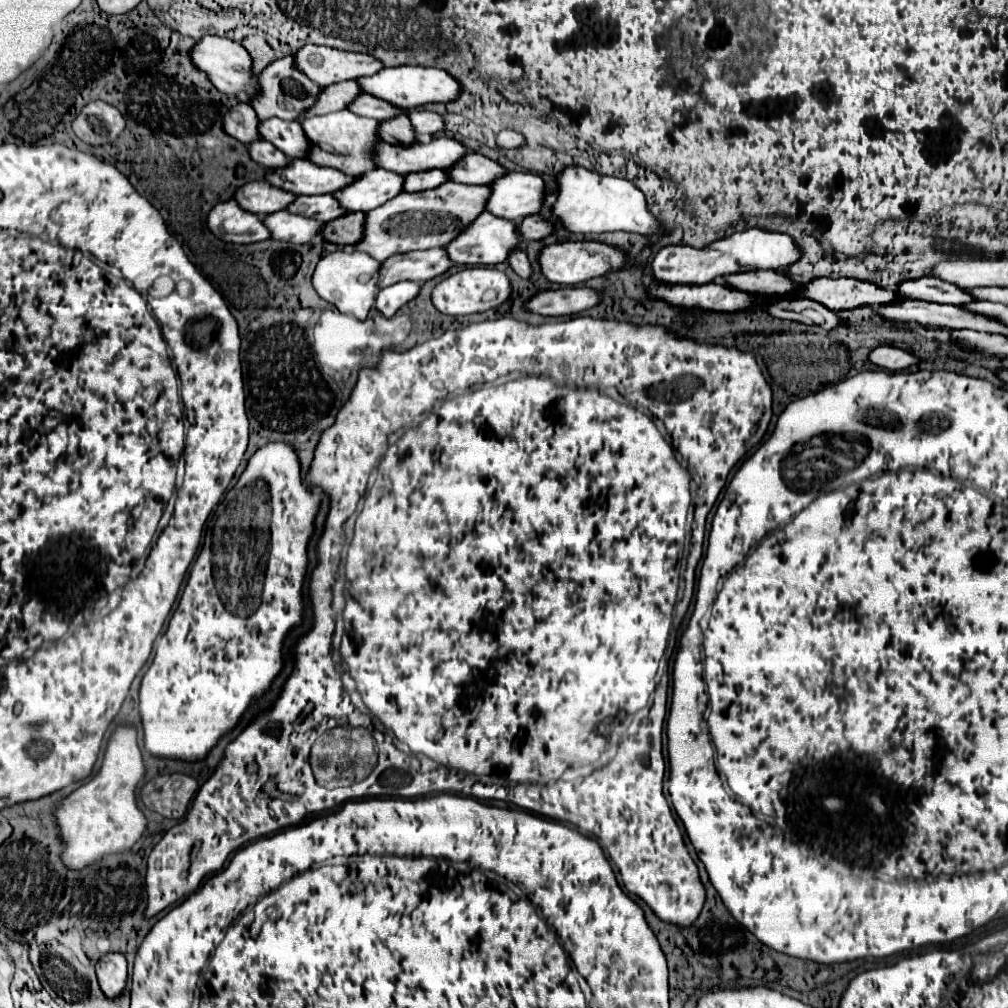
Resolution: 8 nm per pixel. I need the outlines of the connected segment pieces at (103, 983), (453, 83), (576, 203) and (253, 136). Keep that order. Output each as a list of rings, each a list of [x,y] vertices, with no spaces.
[[[119,952],[103,954],[97,962],[97,978],[99,986],[107,998],[115,998],[123,992],[127,982],[127,960]]]
[[[397,66],[397,68],[383,68],[373,76],[359,78],[359,86],[377,98],[383,98],[399,108],[411,110],[415,106],[427,102],[453,102],[461,94],[461,84],[441,68],[425,68],[425,66]]]
[[[569,166],[559,176],[559,192],[553,198],[553,214],[563,226],[575,234],[589,232],[637,232],[643,236],[663,236],[665,228],[647,210],[641,190],[623,178],[601,176],[599,172],[585,170],[581,166]]]
[[[235,104],[225,116],[225,132],[243,144],[251,144],[255,140],[261,140],[259,122],[261,120],[249,104]]]

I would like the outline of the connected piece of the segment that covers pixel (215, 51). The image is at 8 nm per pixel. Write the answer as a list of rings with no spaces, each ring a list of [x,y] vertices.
[[[205,36],[205,38],[199,40],[197,46],[193,48],[191,60],[193,60],[193,64],[195,64],[199,70],[203,70],[203,72],[209,76],[209,80],[213,82],[213,86],[215,86],[219,92],[229,94],[229,96],[235,96],[239,102],[247,102],[247,100],[251,100],[251,98],[257,94],[259,84],[257,84],[257,78],[255,78],[253,72],[251,72],[253,60],[251,60],[249,52],[247,52],[241,44],[237,44],[237,42],[229,40],[229,38]]]

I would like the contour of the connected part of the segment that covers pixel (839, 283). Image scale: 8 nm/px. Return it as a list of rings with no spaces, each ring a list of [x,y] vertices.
[[[817,278],[809,284],[801,284],[797,298],[817,300],[831,310],[851,310],[865,304],[881,306],[901,300],[895,290],[885,290],[881,286],[859,282],[855,278]]]

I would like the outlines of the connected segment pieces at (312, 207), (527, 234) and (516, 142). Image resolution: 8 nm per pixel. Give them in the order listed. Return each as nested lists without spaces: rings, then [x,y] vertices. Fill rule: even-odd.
[[[331,194],[299,196],[289,206],[289,210],[291,210],[291,214],[301,214],[301,216],[307,216],[307,218],[315,218],[323,224],[347,214],[347,210],[343,210],[343,206],[339,206],[339,202]]]
[[[529,216],[519,226],[519,232],[525,240],[543,240],[543,238],[551,236],[553,230],[555,230],[553,222],[545,220],[543,216]]]
[[[503,130],[497,134],[497,144],[501,148],[521,148],[525,144],[525,136],[515,130]]]

